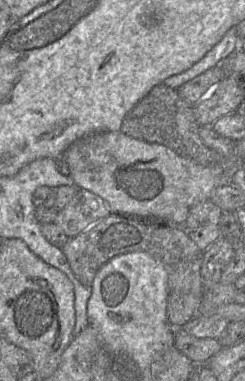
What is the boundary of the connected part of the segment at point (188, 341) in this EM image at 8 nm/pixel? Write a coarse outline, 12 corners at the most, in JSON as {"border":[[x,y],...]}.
{"border":[[175,329],[176,349],[194,364],[207,364],[219,339],[196,338]]}

